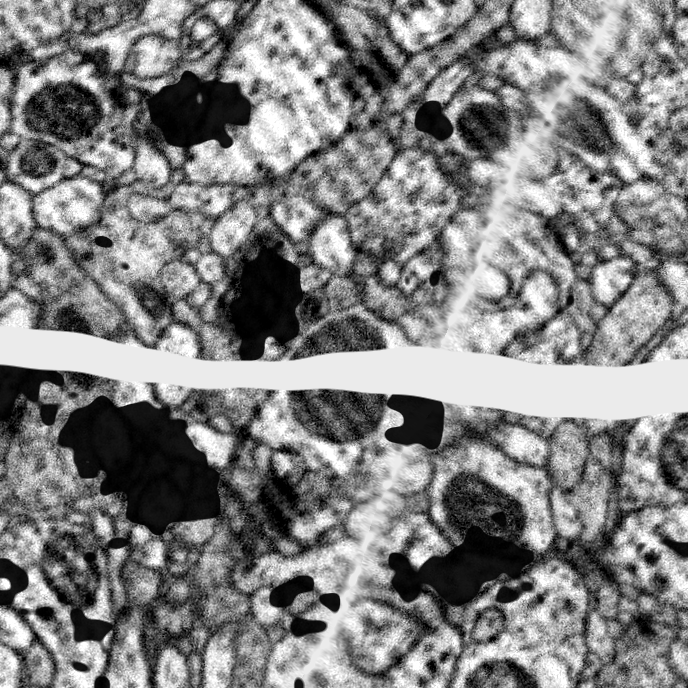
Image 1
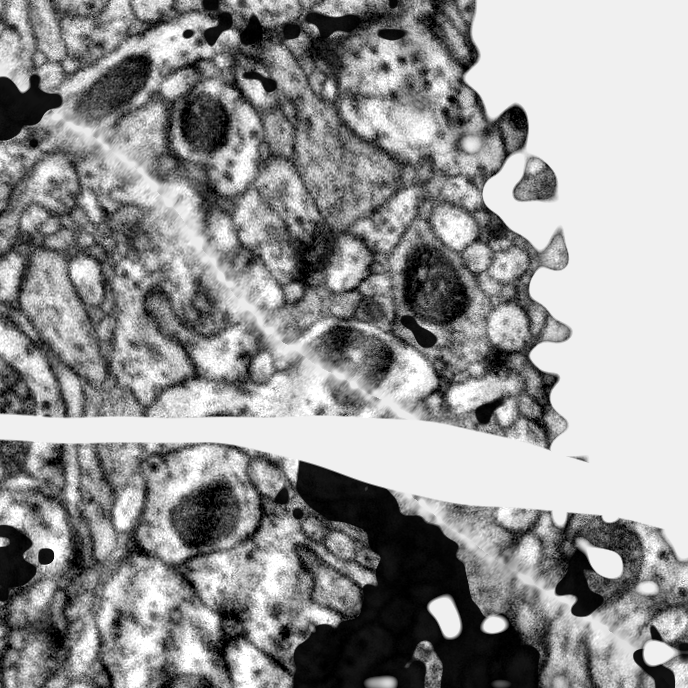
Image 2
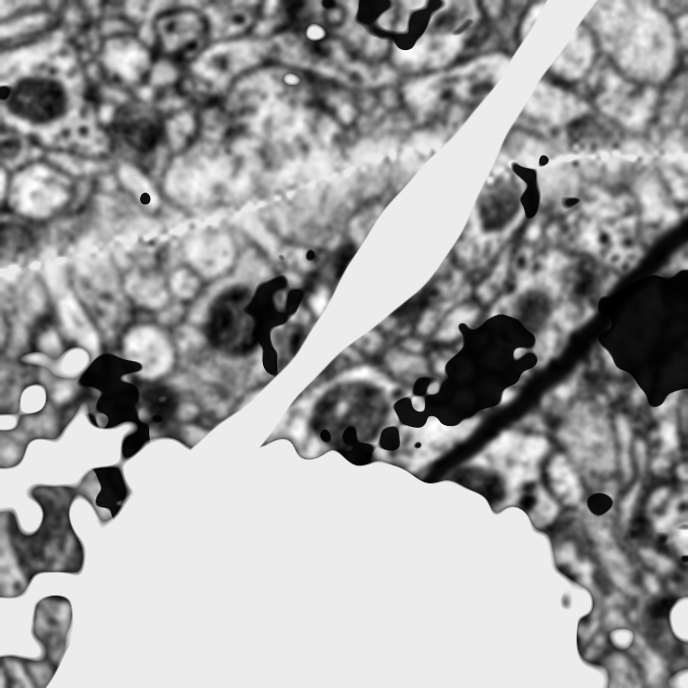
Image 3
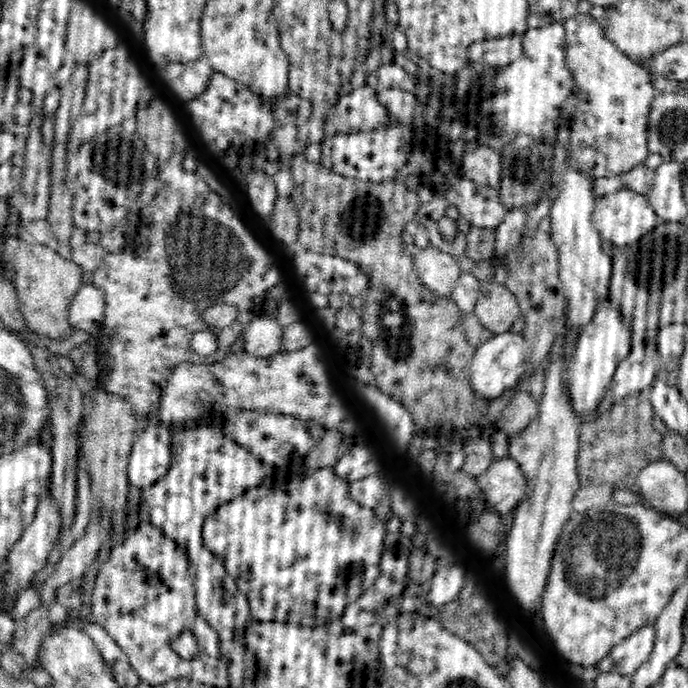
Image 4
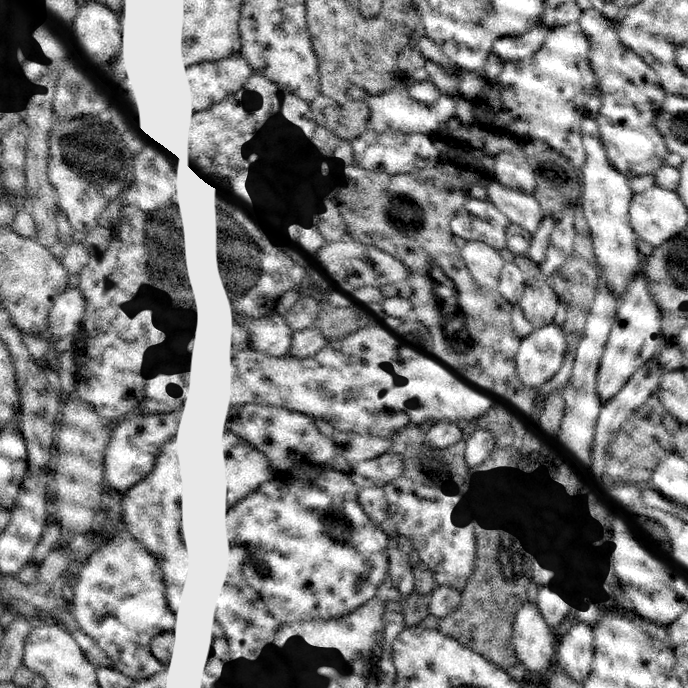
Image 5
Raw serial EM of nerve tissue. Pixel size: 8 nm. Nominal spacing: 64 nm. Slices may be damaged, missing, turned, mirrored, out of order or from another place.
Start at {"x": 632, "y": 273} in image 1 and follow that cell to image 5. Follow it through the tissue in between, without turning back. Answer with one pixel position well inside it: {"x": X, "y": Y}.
{"x": 67, "y": 316}

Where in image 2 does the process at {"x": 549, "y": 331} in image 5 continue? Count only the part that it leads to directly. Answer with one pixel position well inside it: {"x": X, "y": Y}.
{"x": 510, "y": 330}

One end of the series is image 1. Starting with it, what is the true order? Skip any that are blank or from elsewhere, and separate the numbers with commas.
1, 2, 3, 4, 5

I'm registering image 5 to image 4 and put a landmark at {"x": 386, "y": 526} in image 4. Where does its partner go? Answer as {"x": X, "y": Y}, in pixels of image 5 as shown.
{"x": 390, "y": 536}

